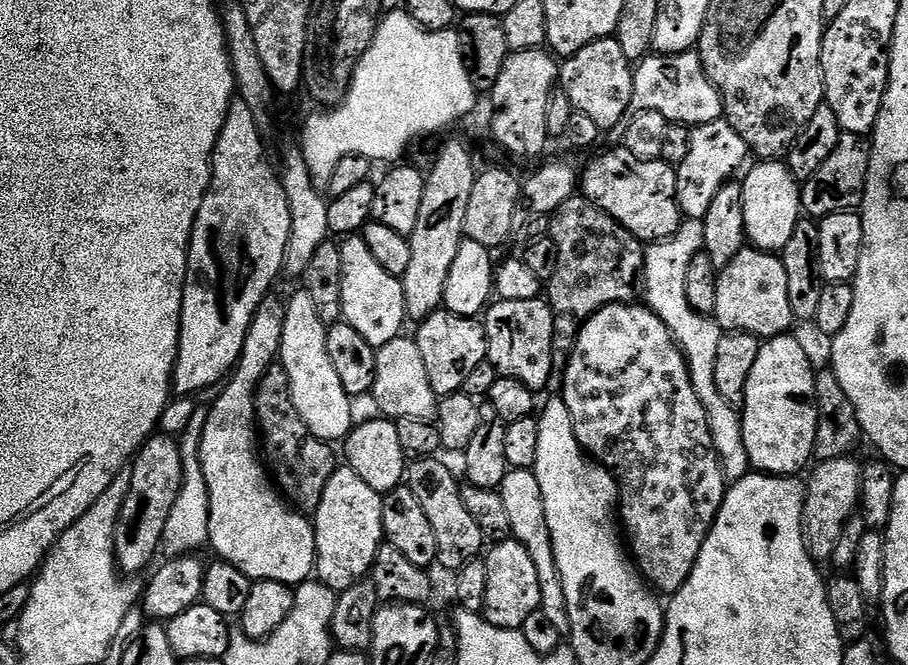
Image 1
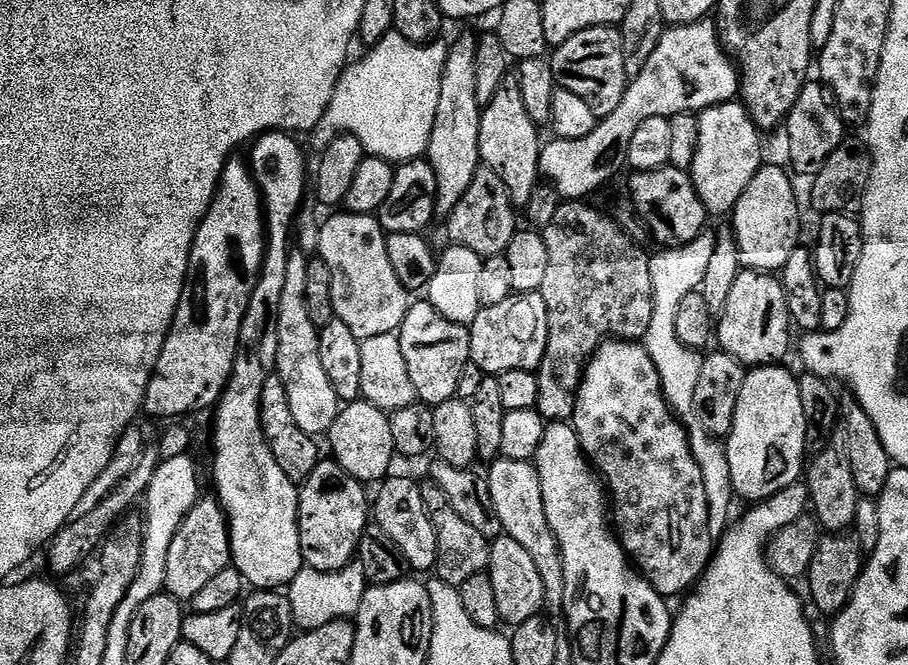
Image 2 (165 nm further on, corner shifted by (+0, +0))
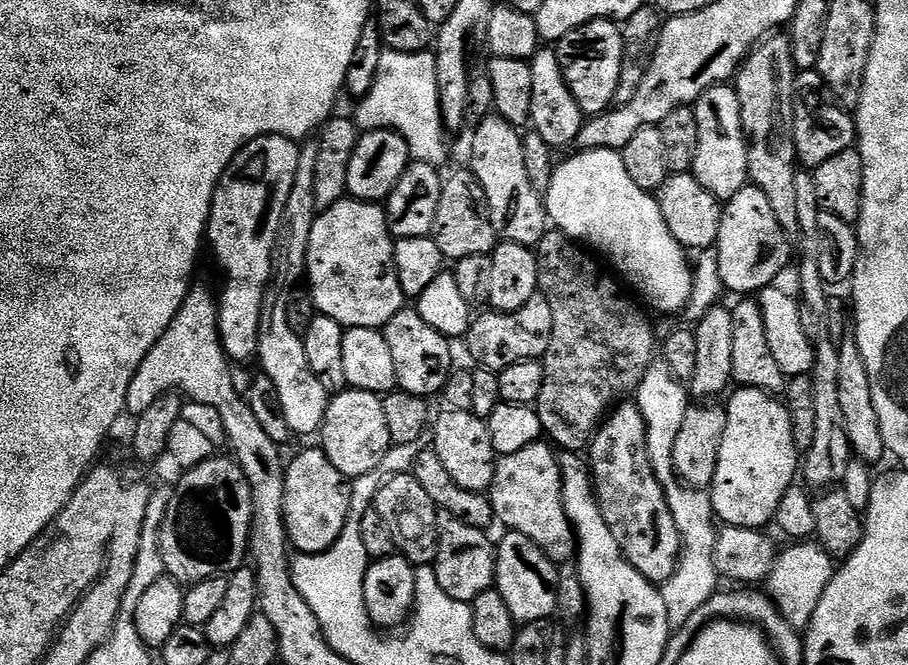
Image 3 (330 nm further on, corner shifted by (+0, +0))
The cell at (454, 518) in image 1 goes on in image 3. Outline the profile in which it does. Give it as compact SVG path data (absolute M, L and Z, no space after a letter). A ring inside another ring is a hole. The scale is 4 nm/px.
M444 518L440 521L440 537L436 551L436 581L450 598L471 605L478 594L489 591L496 582L496 550L488 541L487 531L466 526L466 522Z

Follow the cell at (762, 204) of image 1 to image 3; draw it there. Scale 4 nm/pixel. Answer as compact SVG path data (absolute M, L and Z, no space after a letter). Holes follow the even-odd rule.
M746 186L734 194L720 214L720 229L714 245L718 258L720 283L725 289L740 294L759 294L777 283L776 275L788 264L786 234L770 210L770 202L755 186Z

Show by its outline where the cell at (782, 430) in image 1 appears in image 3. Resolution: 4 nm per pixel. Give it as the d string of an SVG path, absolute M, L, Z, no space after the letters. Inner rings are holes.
M743 386L735 390L736 393L733 391L727 397L726 430L722 434L718 466L710 489L712 511L721 525L745 530L764 530L771 520L777 519L782 498L793 487L795 480L792 479L798 476L798 453L792 433L792 419L787 407L781 401L779 404L775 395Z

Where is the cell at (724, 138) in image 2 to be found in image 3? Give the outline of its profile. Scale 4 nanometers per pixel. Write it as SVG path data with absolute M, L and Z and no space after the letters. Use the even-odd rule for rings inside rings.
M732 86L707 88L694 107L698 118L698 154L692 163L691 173L717 200L727 202L749 183L748 141L744 138L738 94Z

